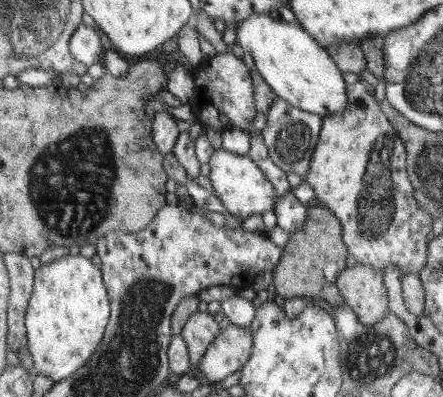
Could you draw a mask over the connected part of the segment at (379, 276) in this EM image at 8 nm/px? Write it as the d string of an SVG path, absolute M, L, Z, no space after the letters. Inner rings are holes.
M357 263L355 266L347 267L340 273L338 287L347 305L354 309L361 323L375 325L389 313L389 295L384 273L375 269L373 265Z

